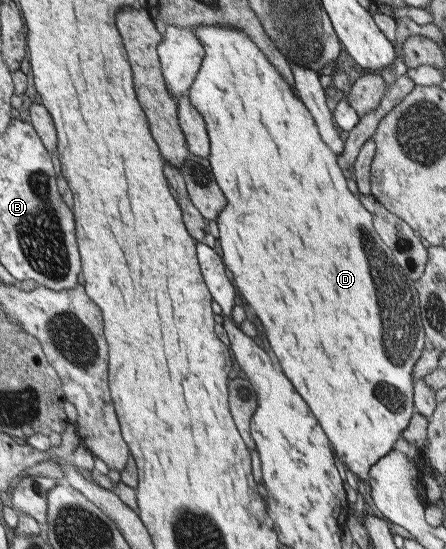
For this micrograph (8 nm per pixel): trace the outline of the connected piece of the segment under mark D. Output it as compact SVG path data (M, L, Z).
M199 25L193 27L194 36L200 41L203 48L203 59L198 73L190 85L187 97L189 103L198 111L205 124L205 131L209 138L209 165L213 173L214 182L226 198L226 208L218 214L218 244L222 252L222 262L226 270L232 274L232 282L244 302L254 310L256 318L262 322L266 330L266 338L276 354L284 376L292 382L294 390L302 396L314 416L320 416L320 424L324 424L324 432L328 432L328 440L332 440L332 448L336 448L336 456L348 470L355 474L359 482L366 481L368 471L378 459L384 457L392 450L392 444L400 438L400 432L410 423L414 413L413 408L413 376L412 367L422 349L424 349L423 328L421 327L419 306L413 281L400 274L387 253L387 246L374 230L374 218L367 212L364 204L350 194L346 188L346 180L336 164L336 154L322 142L314 119L308 109L300 102L291 86L284 82L283 76L274 70L274 66L264 58L264 52L257 44L240 29L226 25Z

